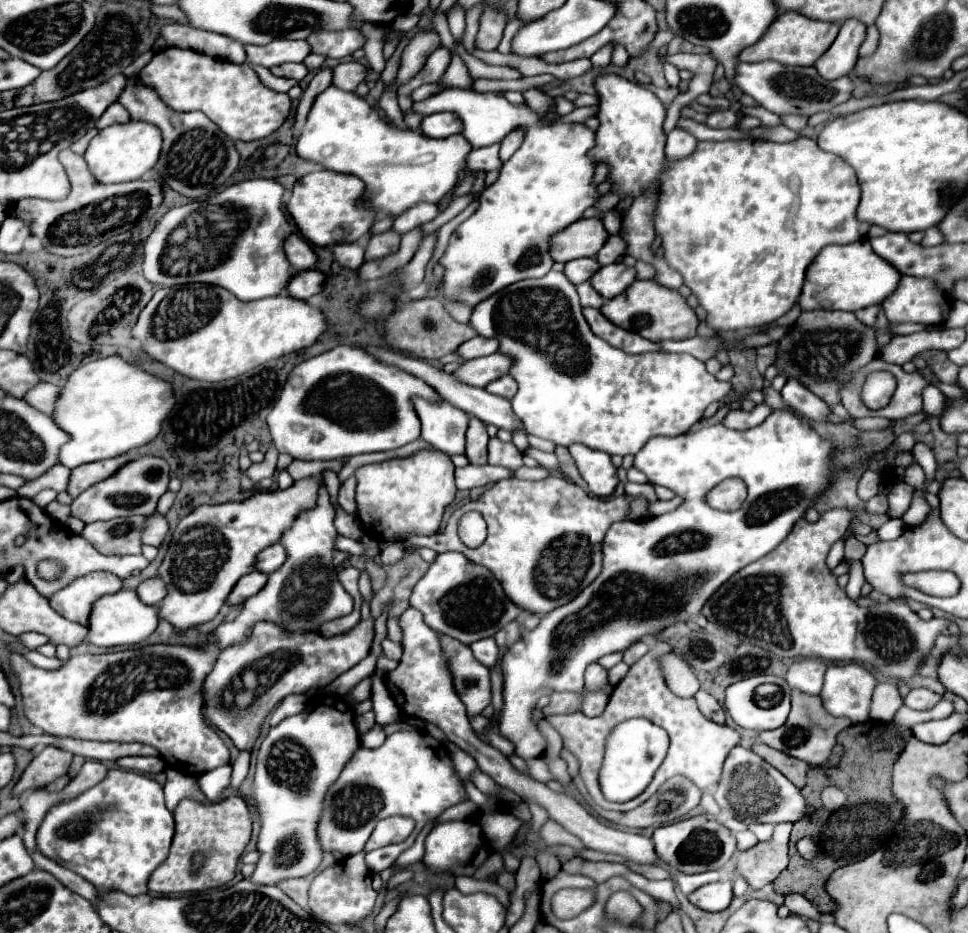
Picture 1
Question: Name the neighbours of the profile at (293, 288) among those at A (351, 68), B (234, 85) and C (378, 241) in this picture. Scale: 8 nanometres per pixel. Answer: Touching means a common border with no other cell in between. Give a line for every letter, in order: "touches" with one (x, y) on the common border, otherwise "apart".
A: apart
B: apart
C: apart

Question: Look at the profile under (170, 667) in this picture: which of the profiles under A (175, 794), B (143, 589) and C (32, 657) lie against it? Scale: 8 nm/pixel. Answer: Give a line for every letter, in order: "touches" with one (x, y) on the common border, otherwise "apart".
A: touches (181, 771)
B: apart
C: touches (40, 667)

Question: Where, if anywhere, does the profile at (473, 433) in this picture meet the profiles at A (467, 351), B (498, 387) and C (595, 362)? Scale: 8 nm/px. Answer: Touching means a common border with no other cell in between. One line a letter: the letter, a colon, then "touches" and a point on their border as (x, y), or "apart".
A: apart
B: apart
C: apart

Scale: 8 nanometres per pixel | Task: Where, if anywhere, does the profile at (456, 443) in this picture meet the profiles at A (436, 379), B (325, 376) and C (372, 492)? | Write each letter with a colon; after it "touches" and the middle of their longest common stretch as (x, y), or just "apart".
A: touches (457, 407)
B: touches (417, 413)
C: touches (442, 451)

